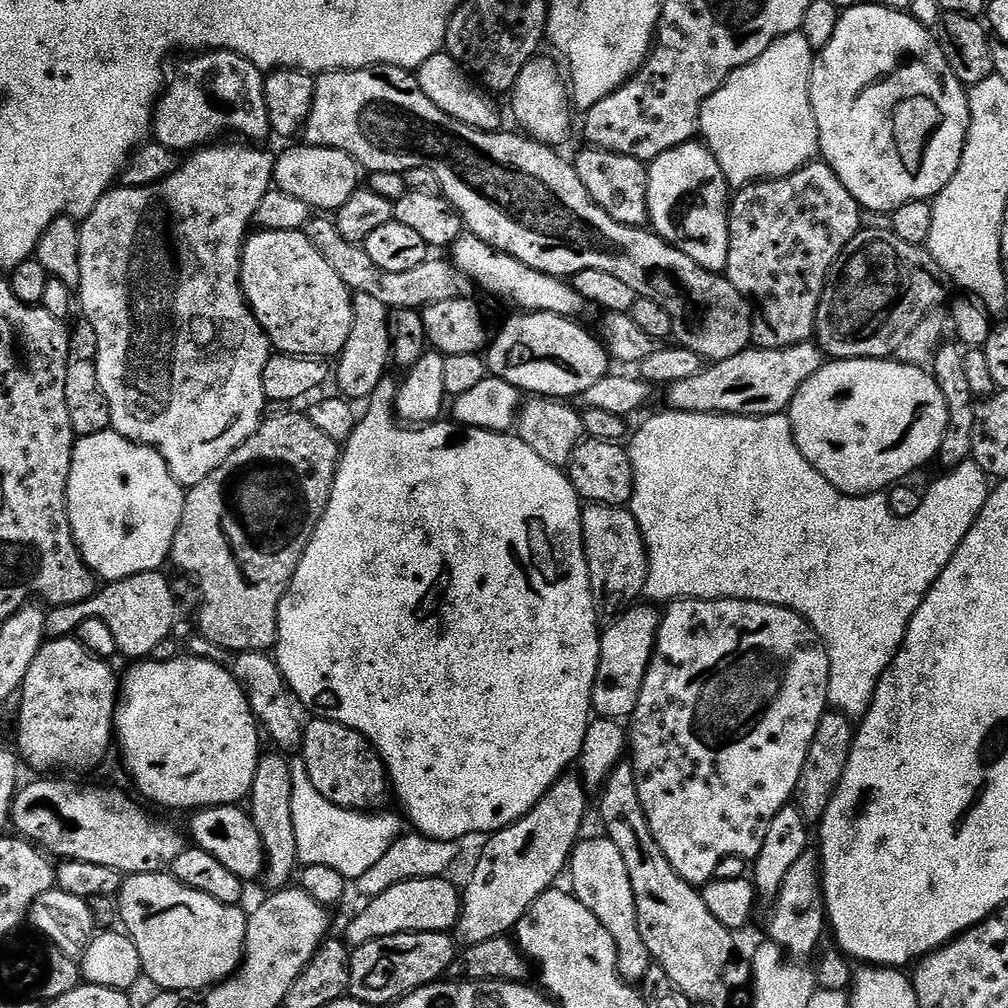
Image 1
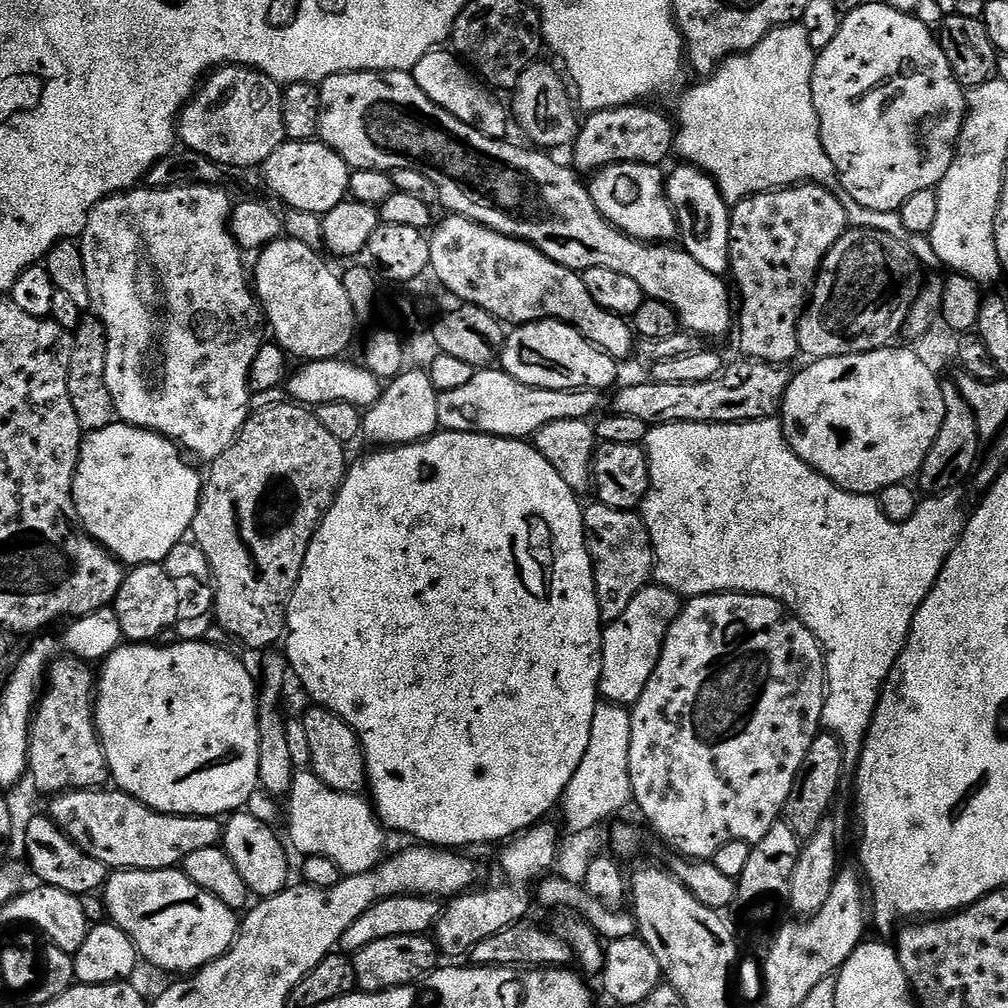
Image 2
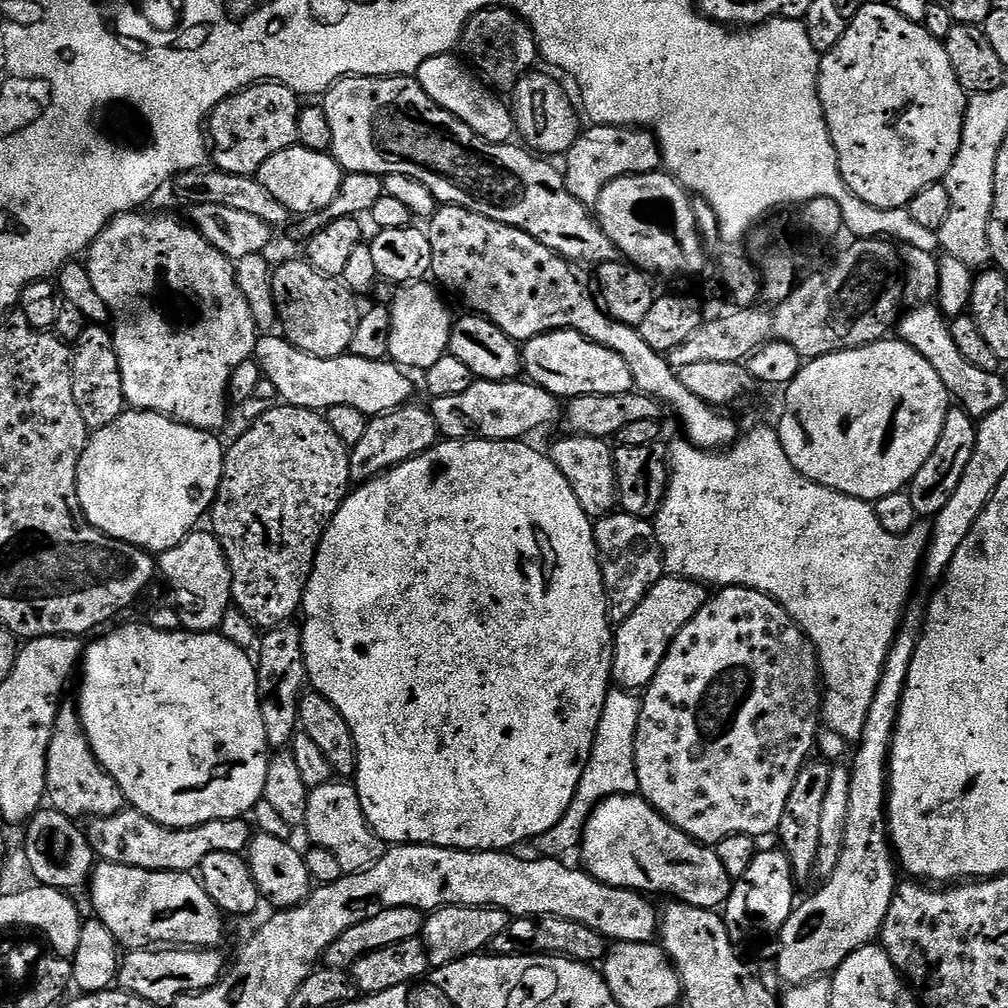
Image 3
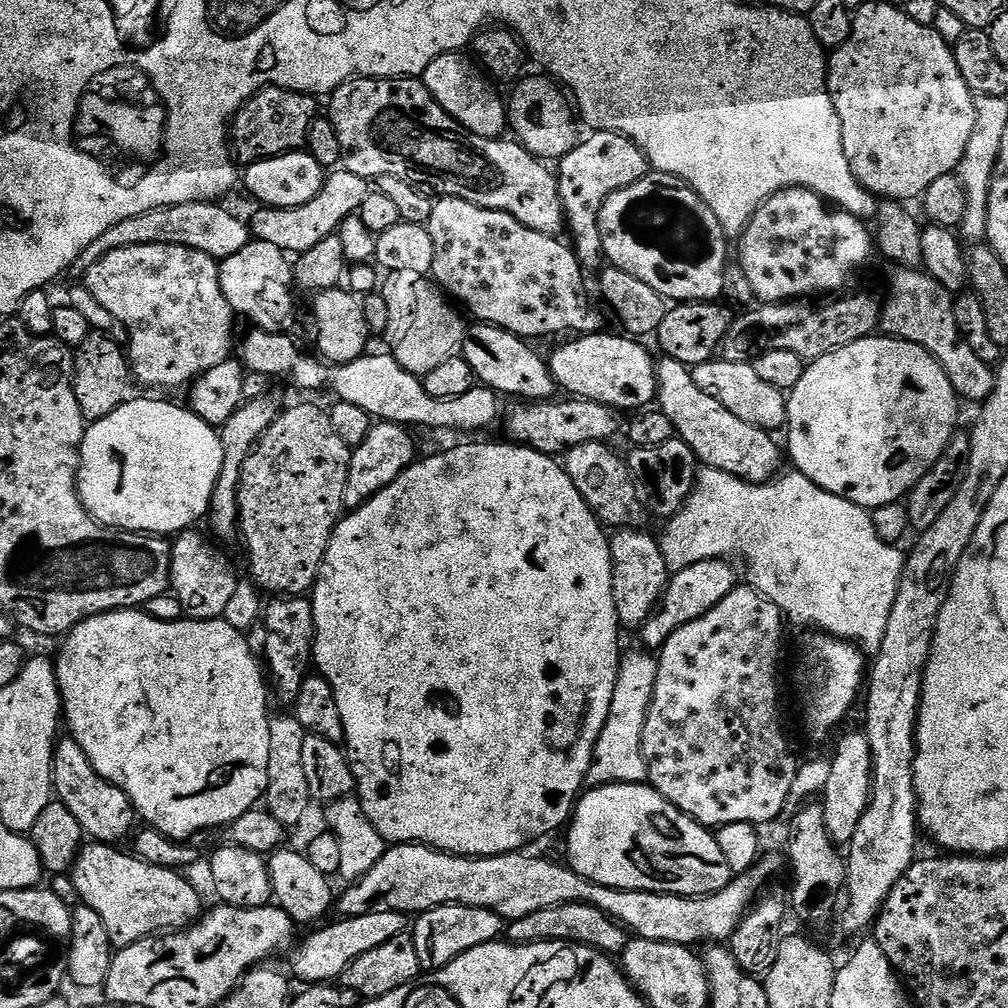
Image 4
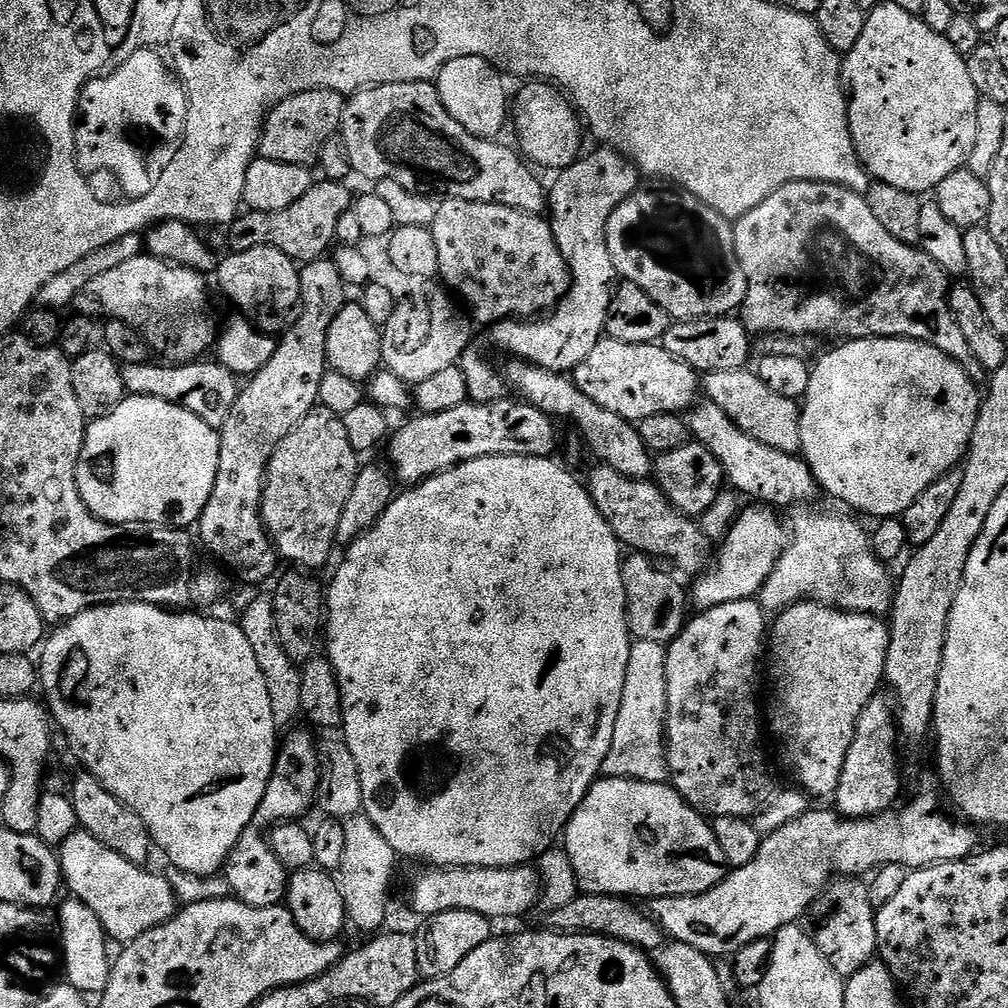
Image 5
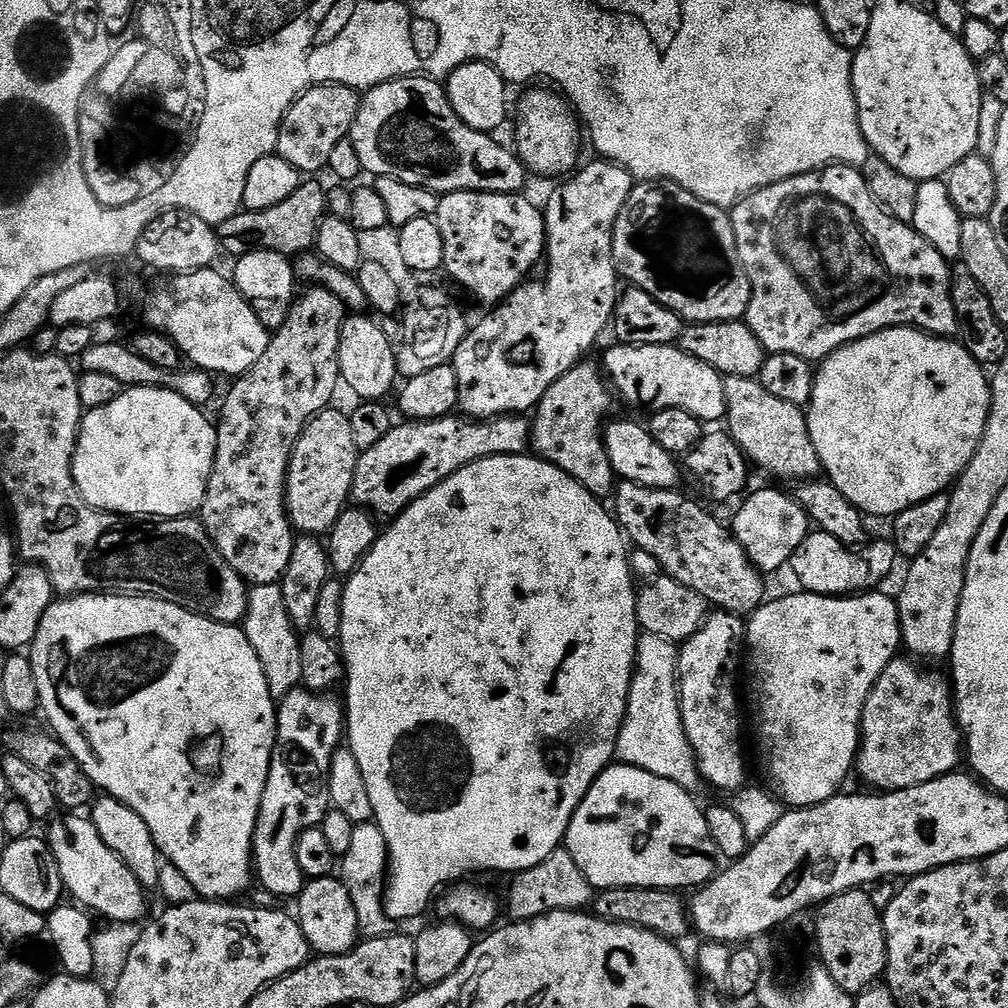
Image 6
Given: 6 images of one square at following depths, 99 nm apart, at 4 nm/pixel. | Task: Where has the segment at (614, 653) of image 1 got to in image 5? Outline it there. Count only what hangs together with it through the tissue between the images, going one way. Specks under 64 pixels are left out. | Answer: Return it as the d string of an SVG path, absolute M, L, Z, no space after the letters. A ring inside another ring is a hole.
M748 506L739 513L732 522L732 527L724 533L720 553L715 553L713 566L705 567L690 584L690 604L697 613L710 610L714 606L722 606L726 602L738 602L759 597L764 591L764 584L780 561L790 536L786 524L775 516L768 506Z

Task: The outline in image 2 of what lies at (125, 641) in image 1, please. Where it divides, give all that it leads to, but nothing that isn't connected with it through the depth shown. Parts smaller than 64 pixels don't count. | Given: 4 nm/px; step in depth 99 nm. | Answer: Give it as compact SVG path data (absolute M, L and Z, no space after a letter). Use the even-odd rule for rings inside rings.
M163 563L135 565L125 575L112 607L129 643L151 643L159 639L164 630L175 627L180 618L177 584L178 581L168 574Z

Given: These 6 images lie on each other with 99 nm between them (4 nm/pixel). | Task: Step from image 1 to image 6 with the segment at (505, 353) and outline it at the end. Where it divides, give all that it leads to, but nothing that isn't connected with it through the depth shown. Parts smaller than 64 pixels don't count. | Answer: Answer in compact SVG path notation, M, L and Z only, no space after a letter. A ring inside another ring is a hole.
M617 343L615 347L605 354L602 368L611 387L618 396L620 391L620 396L626 403L637 404L640 408L648 408L647 410L686 410L686 414L694 414L694 418L702 422L723 421L727 417L725 377L718 370L706 366L706 362L698 362L698 358L671 344L642 346Z

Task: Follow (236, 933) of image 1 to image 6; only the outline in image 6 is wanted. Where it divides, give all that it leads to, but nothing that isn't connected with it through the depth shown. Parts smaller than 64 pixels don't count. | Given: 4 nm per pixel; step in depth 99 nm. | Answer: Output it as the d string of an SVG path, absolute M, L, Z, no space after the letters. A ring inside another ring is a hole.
M68 814L65 820L56 818L47 825L46 841L57 860L58 870L64 882L67 895L79 902L85 909L97 916L105 916L104 920L134 923L145 919L144 911L148 908L146 890L134 878L132 871L118 858L102 838L98 838L98 830L94 830L91 819L80 814Z

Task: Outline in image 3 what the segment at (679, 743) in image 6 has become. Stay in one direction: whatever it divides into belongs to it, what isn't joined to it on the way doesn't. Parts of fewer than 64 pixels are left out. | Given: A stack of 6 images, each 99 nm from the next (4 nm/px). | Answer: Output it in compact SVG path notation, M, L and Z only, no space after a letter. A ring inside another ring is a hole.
M619 686L613 687L606 698L606 706L602 710L602 718L598 722L598 730L594 738L594 746L590 758L586 762L586 770L582 774L582 782L578 782L578 790L574 790L574 802L558 818L558 826L550 826L546 834L536 837L535 855L540 858L564 858L567 852L581 847L584 839L584 827L592 811L608 796L630 796L639 793L638 770L636 769L636 731L640 721L639 695Z

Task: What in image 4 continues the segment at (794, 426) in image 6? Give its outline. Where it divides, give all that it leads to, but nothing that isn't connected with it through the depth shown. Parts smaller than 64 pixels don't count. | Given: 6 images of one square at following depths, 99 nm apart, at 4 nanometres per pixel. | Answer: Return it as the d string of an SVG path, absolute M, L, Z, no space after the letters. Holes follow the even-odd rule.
M713 358L695 365L692 368L692 377L705 394L718 398L718 402L722 402L722 406L726 406L730 414L742 418L742 422L750 422L750 426L758 426L773 434L779 433L779 428L781 431L787 425L787 395L770 386L770 382L764 381L754 371L752 363L726 362L723 358Z

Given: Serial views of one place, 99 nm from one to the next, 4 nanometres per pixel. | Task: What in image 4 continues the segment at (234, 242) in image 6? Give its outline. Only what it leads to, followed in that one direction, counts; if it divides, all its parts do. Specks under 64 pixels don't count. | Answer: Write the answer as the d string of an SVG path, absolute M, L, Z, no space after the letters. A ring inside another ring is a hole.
M332 170L327 173L322 190L310 198L310 202L293 208L261 207L250 219L250 232L262 242L270 242L287 254L299 254L318 246L322 238L330 238L339 233L346 218L357 215L366 202L370 191L369 181L347 170Z

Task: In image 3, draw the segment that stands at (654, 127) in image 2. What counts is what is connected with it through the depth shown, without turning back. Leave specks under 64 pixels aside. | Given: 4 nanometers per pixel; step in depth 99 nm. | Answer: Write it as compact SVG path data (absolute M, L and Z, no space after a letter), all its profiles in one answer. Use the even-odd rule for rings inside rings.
M592 124L585 127L576 137L574 146L570 146L570 150L563 157L563 160L562 171L566 190L570 190L570 194L574 194L574 198L578 198L578 202L582 202L585 206L595 206L602 190L606 190L606 186L610 186L610 182L614 182L618 178L637 176L647 172L659 172L662 168L660 144L651 132L635 126L623 128L613 124Z

